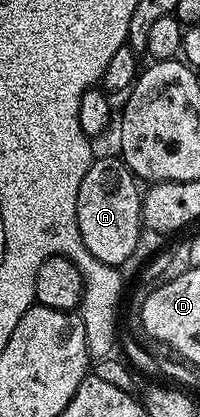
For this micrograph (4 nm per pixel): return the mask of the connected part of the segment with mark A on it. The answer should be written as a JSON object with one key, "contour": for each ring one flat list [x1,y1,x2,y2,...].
{"contour":[[119,155,93,159,82,186,78,186,78,230,86,250,107,264,124,266,140,244,142,229,142,188]]}

